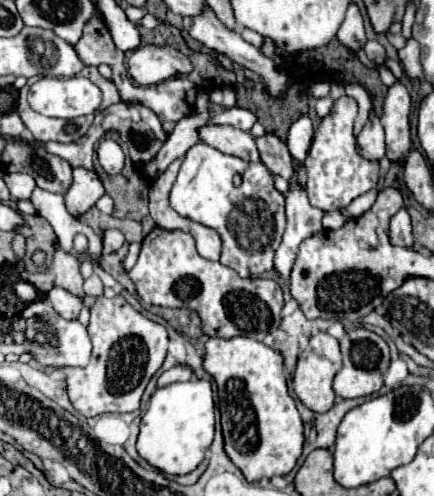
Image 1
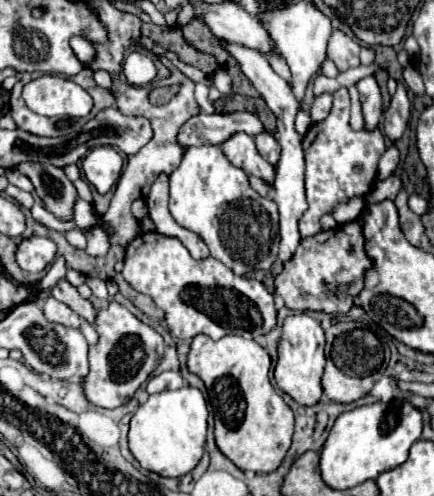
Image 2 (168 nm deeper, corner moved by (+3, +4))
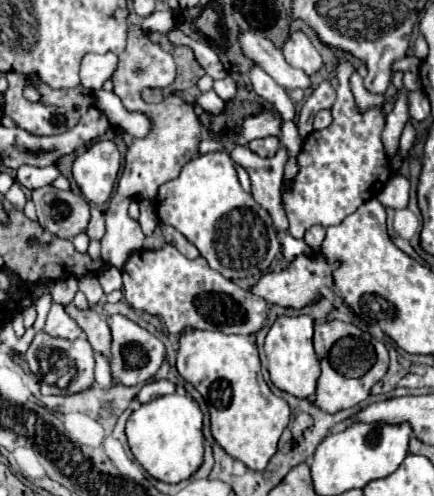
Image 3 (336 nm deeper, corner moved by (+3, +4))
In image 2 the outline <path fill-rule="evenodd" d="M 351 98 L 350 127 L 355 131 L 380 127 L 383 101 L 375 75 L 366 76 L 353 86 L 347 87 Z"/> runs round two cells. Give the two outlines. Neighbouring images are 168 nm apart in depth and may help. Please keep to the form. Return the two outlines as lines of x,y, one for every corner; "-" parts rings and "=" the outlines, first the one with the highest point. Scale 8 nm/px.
375,75
360,79
355,86
360,95
365,130
380,127
381,115
384,111
381,91
=
355,85
347,87
351,98
351,115
349,119
350,127
355,131
365,130
361,101
358,89

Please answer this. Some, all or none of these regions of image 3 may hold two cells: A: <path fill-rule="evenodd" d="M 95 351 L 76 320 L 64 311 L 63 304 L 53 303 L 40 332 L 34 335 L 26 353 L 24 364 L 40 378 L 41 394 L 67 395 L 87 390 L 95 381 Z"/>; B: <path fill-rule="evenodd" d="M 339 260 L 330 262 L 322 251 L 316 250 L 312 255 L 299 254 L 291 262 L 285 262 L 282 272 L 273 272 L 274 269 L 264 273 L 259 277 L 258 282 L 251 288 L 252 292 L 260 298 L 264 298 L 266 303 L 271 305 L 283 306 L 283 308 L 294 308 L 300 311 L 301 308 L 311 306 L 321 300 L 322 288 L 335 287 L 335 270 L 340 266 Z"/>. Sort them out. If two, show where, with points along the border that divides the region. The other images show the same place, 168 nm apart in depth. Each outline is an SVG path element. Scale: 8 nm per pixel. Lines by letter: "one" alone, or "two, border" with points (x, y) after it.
A: two, border (43, 330), (52, 335), (65, 337), (70, 340), (82, 336)
B: one

